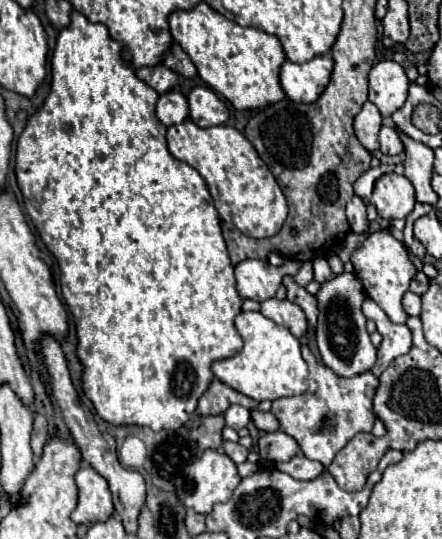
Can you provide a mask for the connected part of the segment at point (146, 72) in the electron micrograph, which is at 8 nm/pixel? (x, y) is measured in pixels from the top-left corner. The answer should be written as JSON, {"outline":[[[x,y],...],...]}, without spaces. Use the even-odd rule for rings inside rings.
{"outline":[[[153,65],[153,67],[141,67],[137,69],[137,77],[141,81],[145,81],[149,87],[153,87],[159,95],[163,95],[165,91],[171,91],[179,79],[177,73],[173,73],[171,69],[167,69],[165,65]]]}

